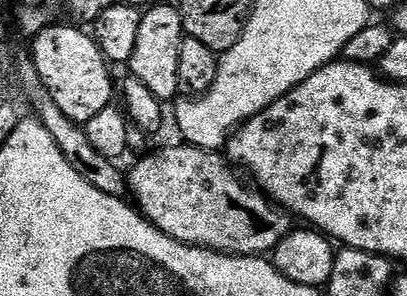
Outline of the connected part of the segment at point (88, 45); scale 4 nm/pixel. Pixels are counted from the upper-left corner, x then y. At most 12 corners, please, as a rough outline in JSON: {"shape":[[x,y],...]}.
{"shape":[[51,23],[34,66],[56,107],[85,123],[116,87],[89,32]]}

